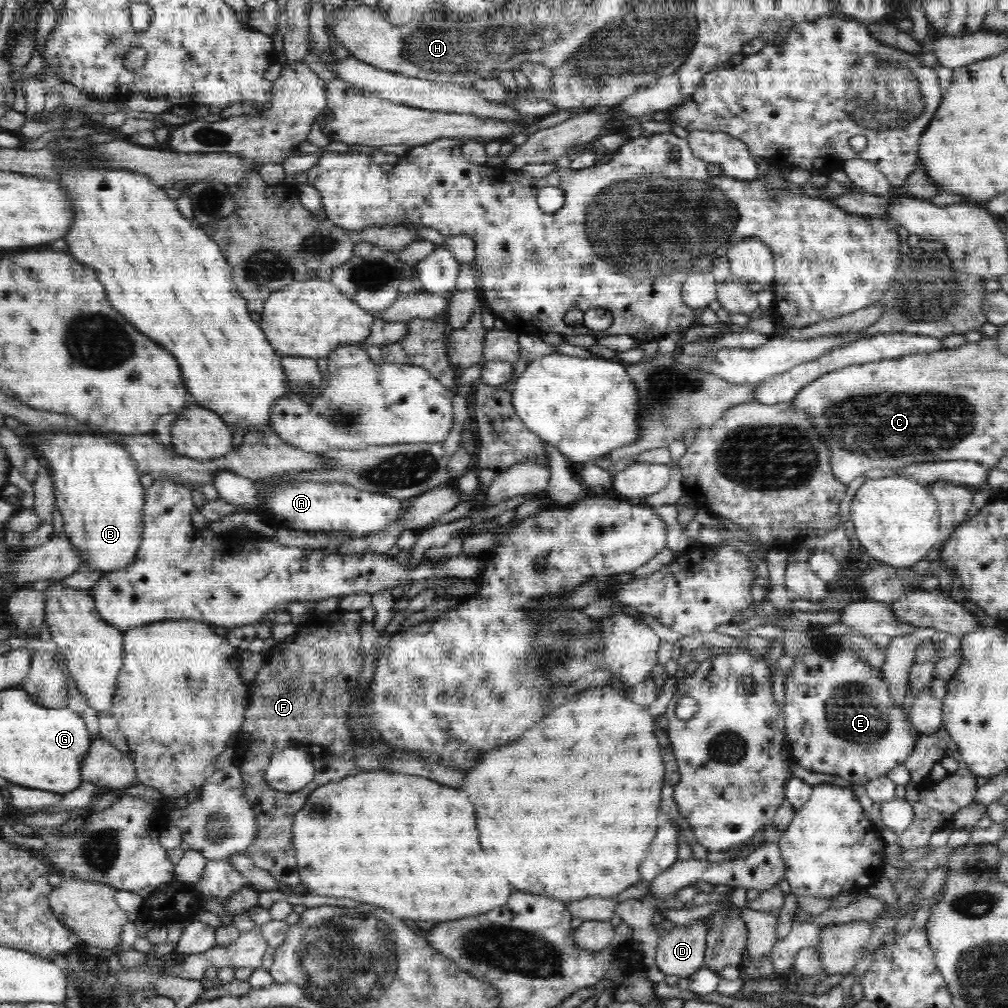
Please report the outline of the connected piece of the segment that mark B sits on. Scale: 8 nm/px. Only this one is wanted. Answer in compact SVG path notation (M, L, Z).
M44 434L40 438L40 444L36 448L40 456L48 462L53 489L55 492L55 504L64 520L64 533L71 539L74 546L82 550L86 559L87 570L98 570L102 574L109 575L120 568L126 568L134 562L136 552L140 548L142 538L143 508L145 489L140 483L138 467L135 466L132 455L122 447L117 440L109 436L96 436L95 434Z

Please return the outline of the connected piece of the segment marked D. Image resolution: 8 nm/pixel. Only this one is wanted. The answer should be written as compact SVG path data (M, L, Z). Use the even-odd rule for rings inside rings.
M699 919L689 926L675 926L673 931L660 937L655 964L667 974L688 978L703 967L706 957L706 936L710 924Z

